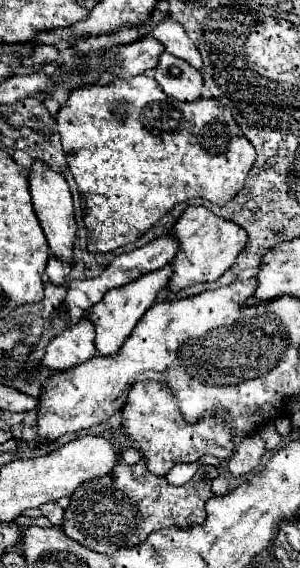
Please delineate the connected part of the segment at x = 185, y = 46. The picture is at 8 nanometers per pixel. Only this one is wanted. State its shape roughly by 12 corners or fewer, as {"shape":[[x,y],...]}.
{"shape":[[171,17],[151,25],[171,55],[203,69],[201,55],[183,27]]}

